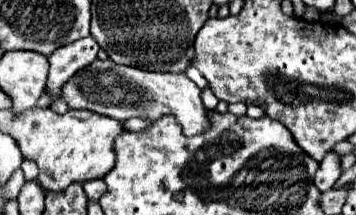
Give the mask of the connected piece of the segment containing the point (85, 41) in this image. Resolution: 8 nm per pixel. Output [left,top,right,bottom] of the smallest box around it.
[46,36,100,104]

